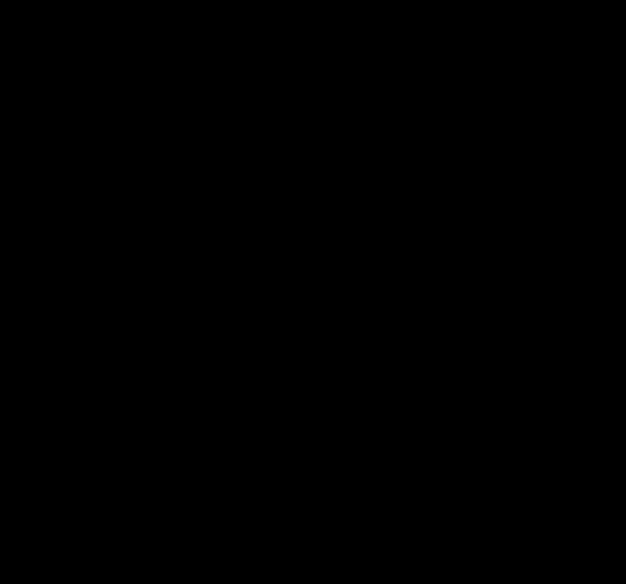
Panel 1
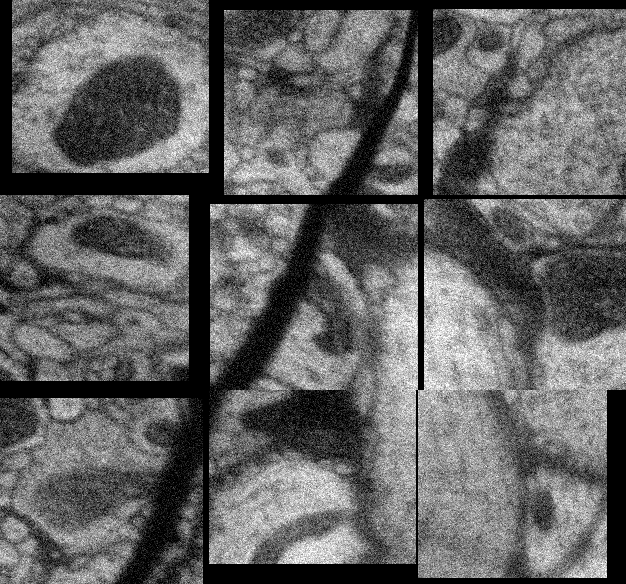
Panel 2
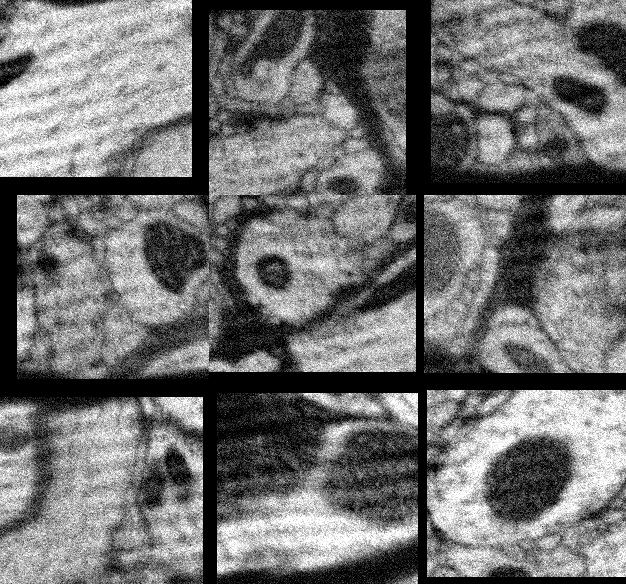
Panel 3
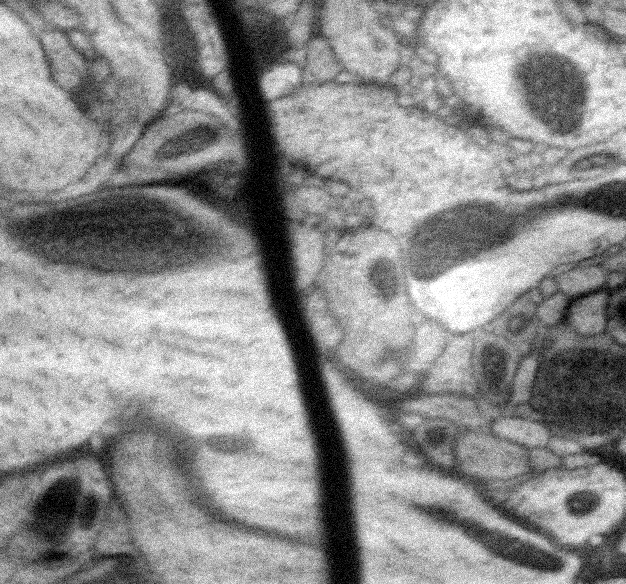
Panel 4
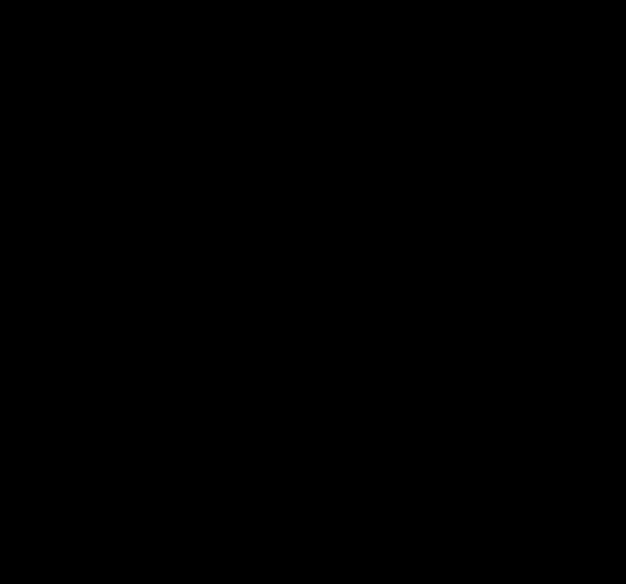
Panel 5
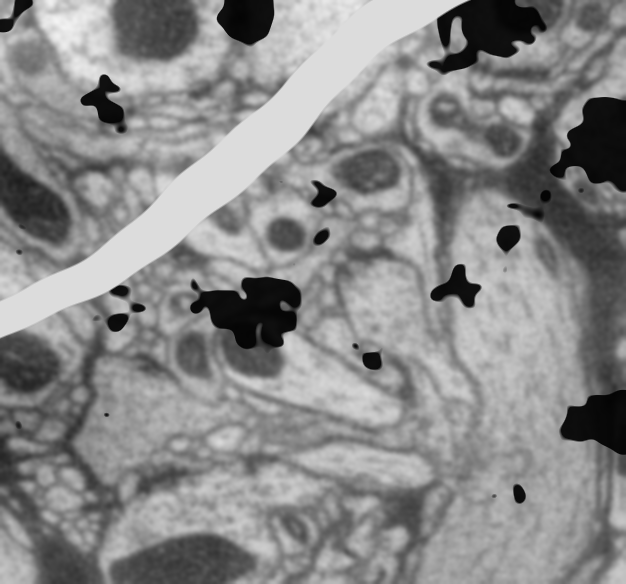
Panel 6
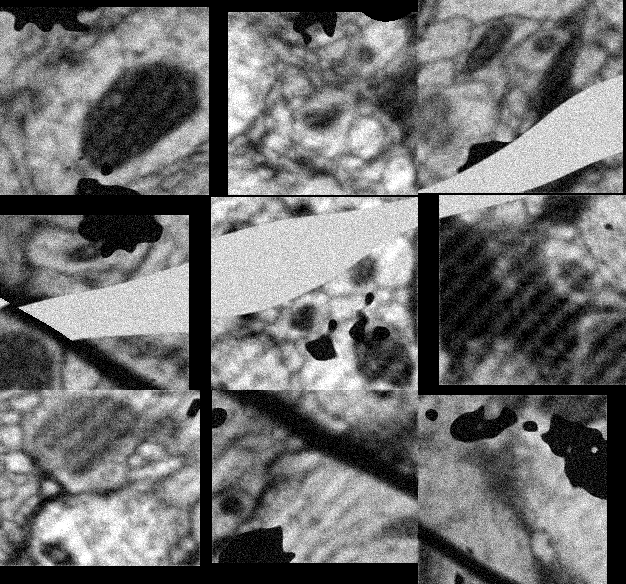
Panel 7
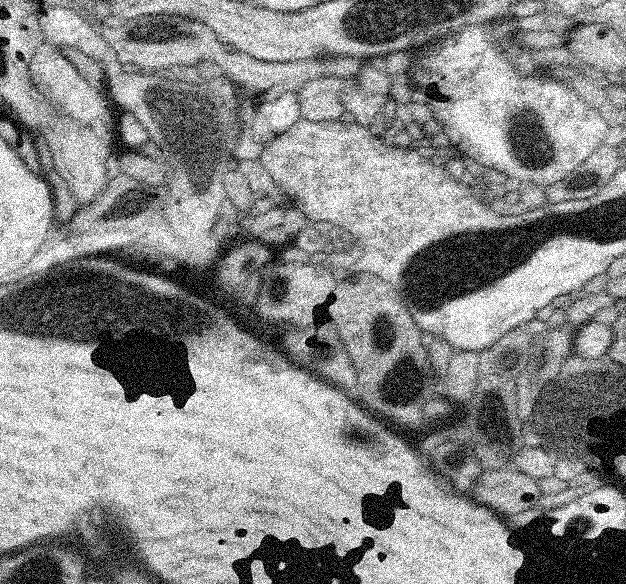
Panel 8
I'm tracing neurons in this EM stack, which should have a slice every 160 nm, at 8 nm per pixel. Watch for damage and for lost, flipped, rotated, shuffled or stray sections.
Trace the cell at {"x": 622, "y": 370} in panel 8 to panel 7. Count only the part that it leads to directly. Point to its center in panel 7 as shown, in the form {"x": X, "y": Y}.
{"x": 67, "y": 432}

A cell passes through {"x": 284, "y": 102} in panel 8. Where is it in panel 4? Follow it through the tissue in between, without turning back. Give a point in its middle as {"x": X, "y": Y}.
{"x": 273, "y": 85}

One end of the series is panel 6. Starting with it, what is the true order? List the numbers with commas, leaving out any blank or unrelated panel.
6, 2, 7, 3, 4, 8

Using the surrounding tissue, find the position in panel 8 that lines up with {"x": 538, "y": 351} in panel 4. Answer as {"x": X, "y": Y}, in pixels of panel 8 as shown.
{"x": 527, "y": 382}

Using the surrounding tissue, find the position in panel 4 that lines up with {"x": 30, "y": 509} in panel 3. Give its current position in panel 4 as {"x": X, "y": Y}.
{"x": 239, "y": 520}

